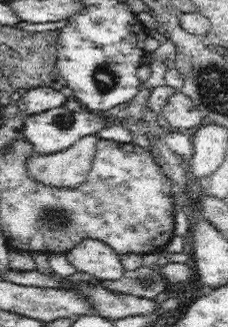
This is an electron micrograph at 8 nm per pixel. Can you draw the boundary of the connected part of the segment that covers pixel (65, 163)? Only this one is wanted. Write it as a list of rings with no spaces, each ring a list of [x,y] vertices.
[[[96,134],[78,139],[72,147],[47,155],[28,157],[28,174],[47,187],[76,188],[85,183],[91,174],[96,157]]]

